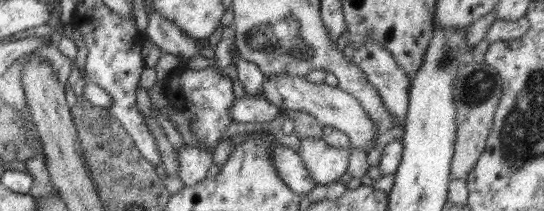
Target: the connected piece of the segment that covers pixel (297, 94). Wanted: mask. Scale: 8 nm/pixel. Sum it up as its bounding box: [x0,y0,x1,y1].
[263,76,378,151]

